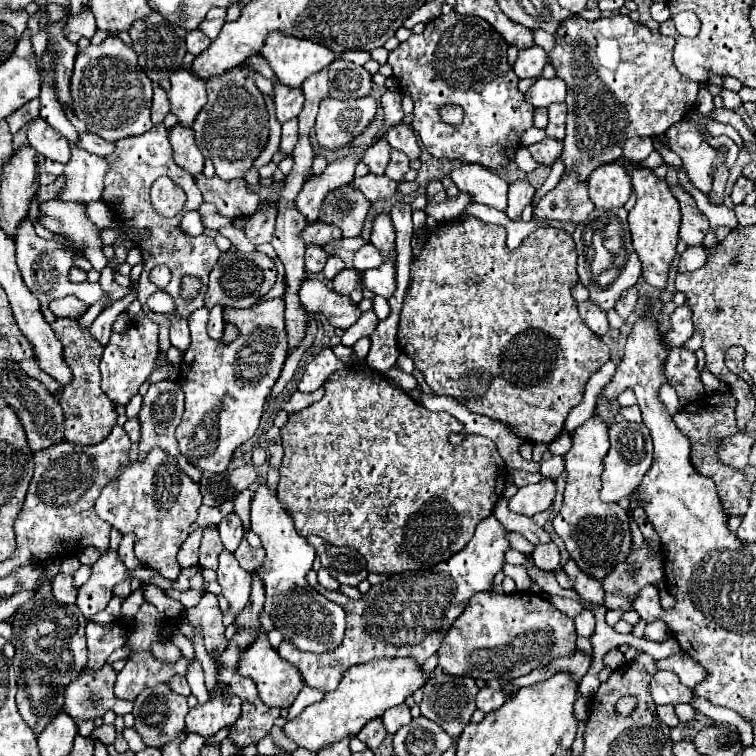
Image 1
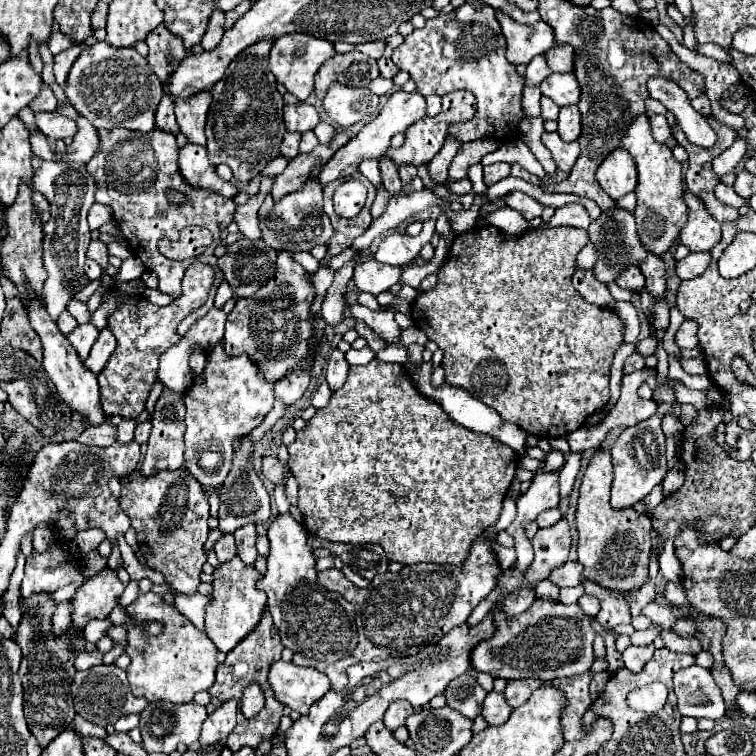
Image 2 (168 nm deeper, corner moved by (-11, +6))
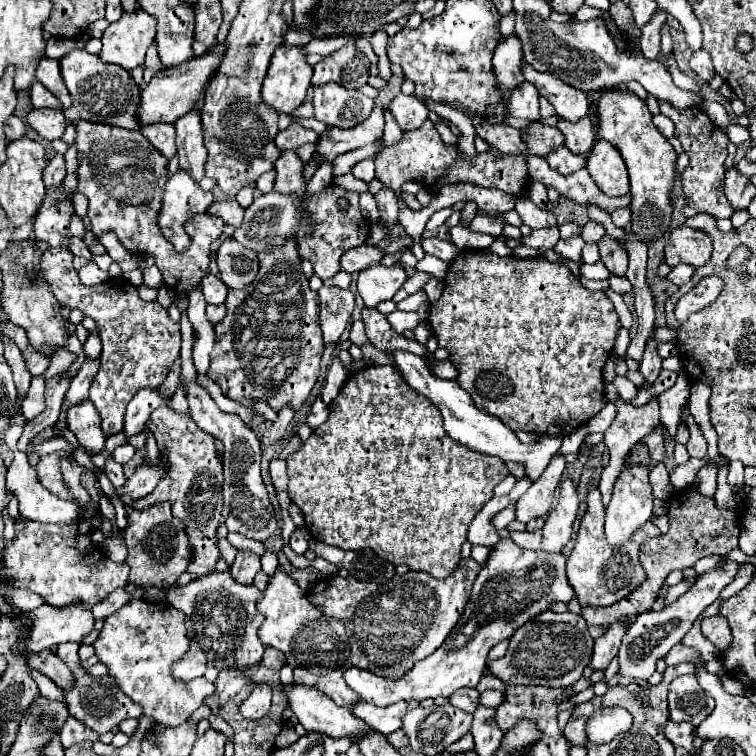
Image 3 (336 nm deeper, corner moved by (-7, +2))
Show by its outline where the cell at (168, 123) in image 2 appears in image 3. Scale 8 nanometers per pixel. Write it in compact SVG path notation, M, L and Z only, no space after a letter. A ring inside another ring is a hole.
M156 124L156 126L144 126L140 130L148 142L166 158L170 160L176 154L176 144L174 144L174 126L172 124Z

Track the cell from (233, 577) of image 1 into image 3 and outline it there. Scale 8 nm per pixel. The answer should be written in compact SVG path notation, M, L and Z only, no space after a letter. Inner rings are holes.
M212 572L192 580L188 586L166 590L166 602L186 614L186 632L190 640L188 652L172 666L172 676L178 680L194 680L204 676L206 668L216 666L246 670L262 660L264 646L258 640L258 628L264 614L256 610L262 592L256 586L240 586L230 572Z

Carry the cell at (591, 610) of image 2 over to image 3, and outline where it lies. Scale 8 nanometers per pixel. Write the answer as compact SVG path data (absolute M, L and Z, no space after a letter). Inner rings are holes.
M694 486L682 492L674 492L670 498L670 530L662 536L648 538L640 544L640 564L646 570L646 580L620 602L608 608L582 608L582 616L588 624L614 624L620 618L632 618L642 612L652 610L652 604L658 598L658 592L672 570L684 570L694 566L696 560L708 554L726 556L730 550L738 548L738 534L740 534L740 510L718 510L714 498L704 498Z

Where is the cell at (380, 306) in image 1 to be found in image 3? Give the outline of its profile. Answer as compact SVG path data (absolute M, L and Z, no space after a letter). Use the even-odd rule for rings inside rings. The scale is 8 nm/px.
M396 350L392 352L394 354L394 360L398 364L398 368L402 370L402 376L406 380L408 386L412 386L412 390L424 394L428 400L432 400L438 410L442 412L442 418L444 418L444 430L448 432L448 436L472 450L478 450L478 452L484 452L484 454L490 454L490 456L498 456L502 460L514 460L518 464L524 466L526 470L526 478L530 478L532 482L536 478L540 478L540 474L546 470L546 466L550 464L552 456L560 450L562 446L562 440L560 438L554 438L554 436L544 436L544 444L542 442L534 442L534 444L522 444L514 432L504 426L504 422L500 422L500 418L496 416L490 416L490 414L484 414L482 410L478 410L472 402L472 398L468 396L468 392L456 382L456 380L442 380L442 378L436 378L428 366L428 362L424 362L424 358L412 354L412 352L404 352L404 350Z

